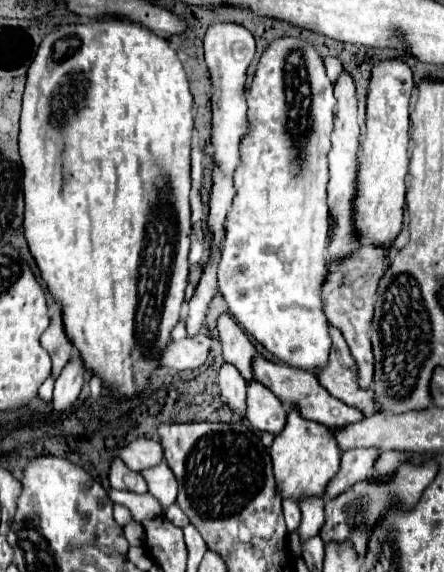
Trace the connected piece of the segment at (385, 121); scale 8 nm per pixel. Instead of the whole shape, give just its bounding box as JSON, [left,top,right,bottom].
[355,60,413,246]

